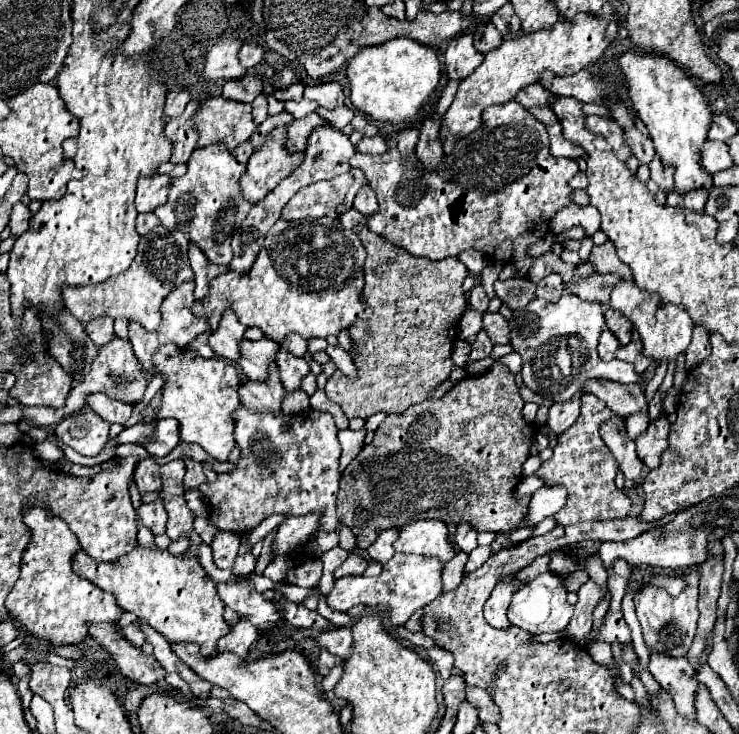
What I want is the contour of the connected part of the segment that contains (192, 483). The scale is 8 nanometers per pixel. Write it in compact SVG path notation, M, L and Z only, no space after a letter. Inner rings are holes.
M187 458L187 474L185 474L185 482L183 482L185 490L199 488L205 482L207 482L207 478L205 478L205 472L203 472L201 462L197 462L193 458Z

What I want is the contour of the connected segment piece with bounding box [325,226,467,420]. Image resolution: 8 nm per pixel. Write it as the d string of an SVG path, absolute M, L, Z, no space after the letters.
M367 226L359 232L359 238L367 250L363 294L373 316L349 330L357 350L353 362L359 368L359 378L351 382L341 372L335 372L327 380L325 392L343 408L347 418L359 416L367 420L381 410L399 414L409 406L423 402L433 386L449 378L457 322L467 306L461 290L467 268L459 258L435 262L417 258L399 246L393 246L393 258L389 258L389 242Z

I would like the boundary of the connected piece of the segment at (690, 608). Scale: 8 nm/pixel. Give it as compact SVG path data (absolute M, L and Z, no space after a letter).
M687 568L683 572L683 578L687 582L687 588L671 598L665 590L659 588L651 588L651 586L643 586L637 594L635 594L635 608L637 608L637 618L641 622L643 628L643 638L645 644L649 648L649 652L663 652L667 656L685 656L691 640L695 636L695 624L697 624L697 584L699 584L699 568Z

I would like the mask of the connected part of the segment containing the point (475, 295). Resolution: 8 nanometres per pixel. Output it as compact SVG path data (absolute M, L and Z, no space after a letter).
M479 284L473 286L473 290L469 292L469 306L473 310L477 310L479 314L483 314L487 310L487 306L489 306L489 298L485 296L485 292L483 292L483 288Z

